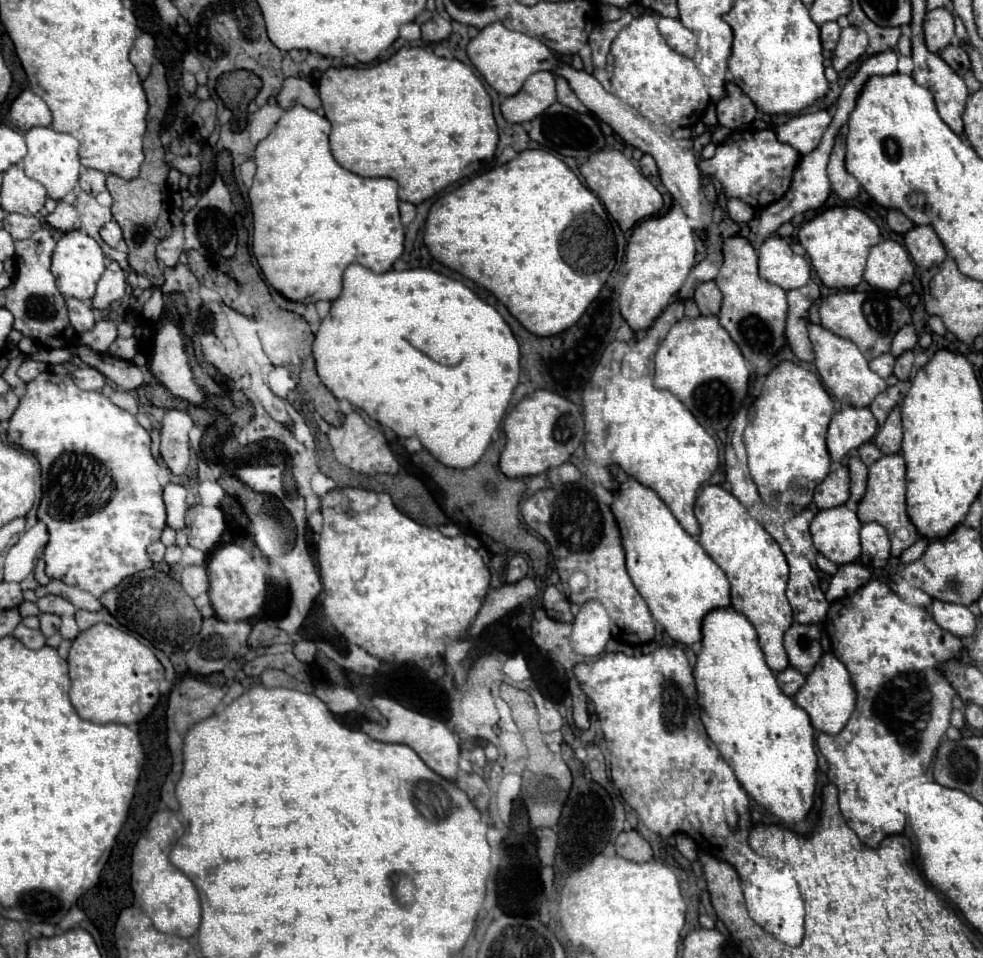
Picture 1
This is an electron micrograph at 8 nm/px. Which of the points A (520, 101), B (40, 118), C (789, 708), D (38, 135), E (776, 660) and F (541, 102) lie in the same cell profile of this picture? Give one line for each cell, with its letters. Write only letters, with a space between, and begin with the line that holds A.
A F
B
C
D
E

